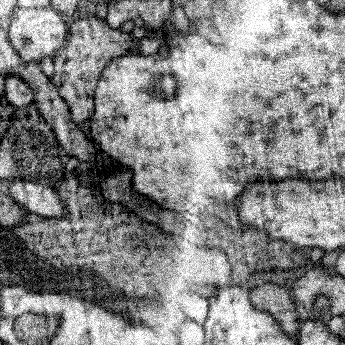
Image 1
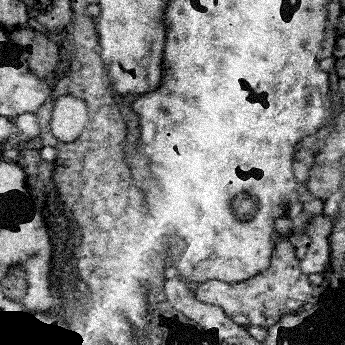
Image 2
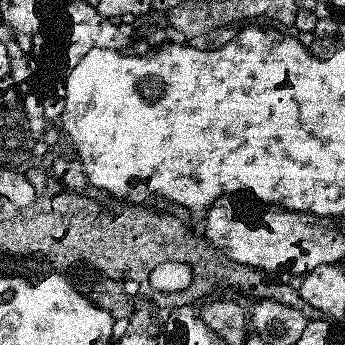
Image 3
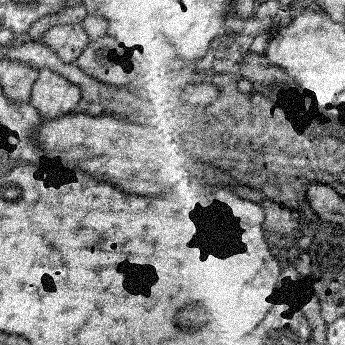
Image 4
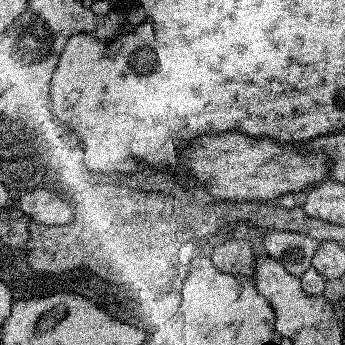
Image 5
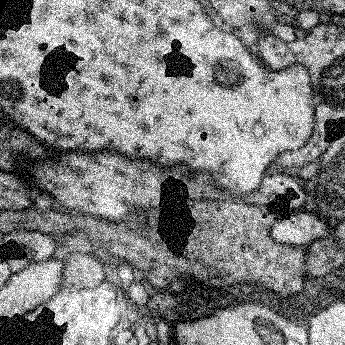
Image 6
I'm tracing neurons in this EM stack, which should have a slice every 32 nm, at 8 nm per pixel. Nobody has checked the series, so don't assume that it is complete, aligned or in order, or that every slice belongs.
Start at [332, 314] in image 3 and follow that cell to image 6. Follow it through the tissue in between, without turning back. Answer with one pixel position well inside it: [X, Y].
[5, 190]

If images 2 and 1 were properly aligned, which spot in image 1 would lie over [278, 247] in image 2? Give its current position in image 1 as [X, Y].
[130, 48]

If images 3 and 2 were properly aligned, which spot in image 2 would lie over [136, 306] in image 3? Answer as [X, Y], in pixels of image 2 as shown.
[33, 145]

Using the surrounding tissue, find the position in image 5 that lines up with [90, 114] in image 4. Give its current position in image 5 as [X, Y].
[292, 196]

